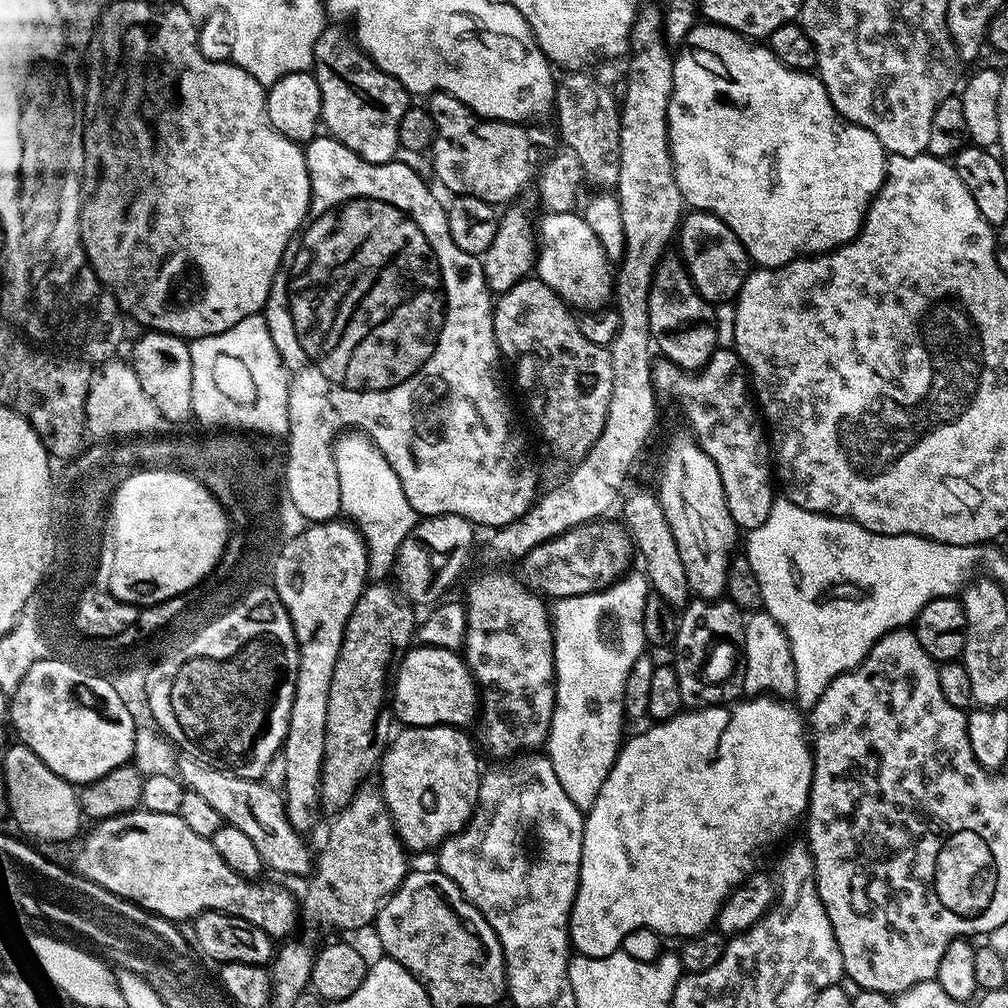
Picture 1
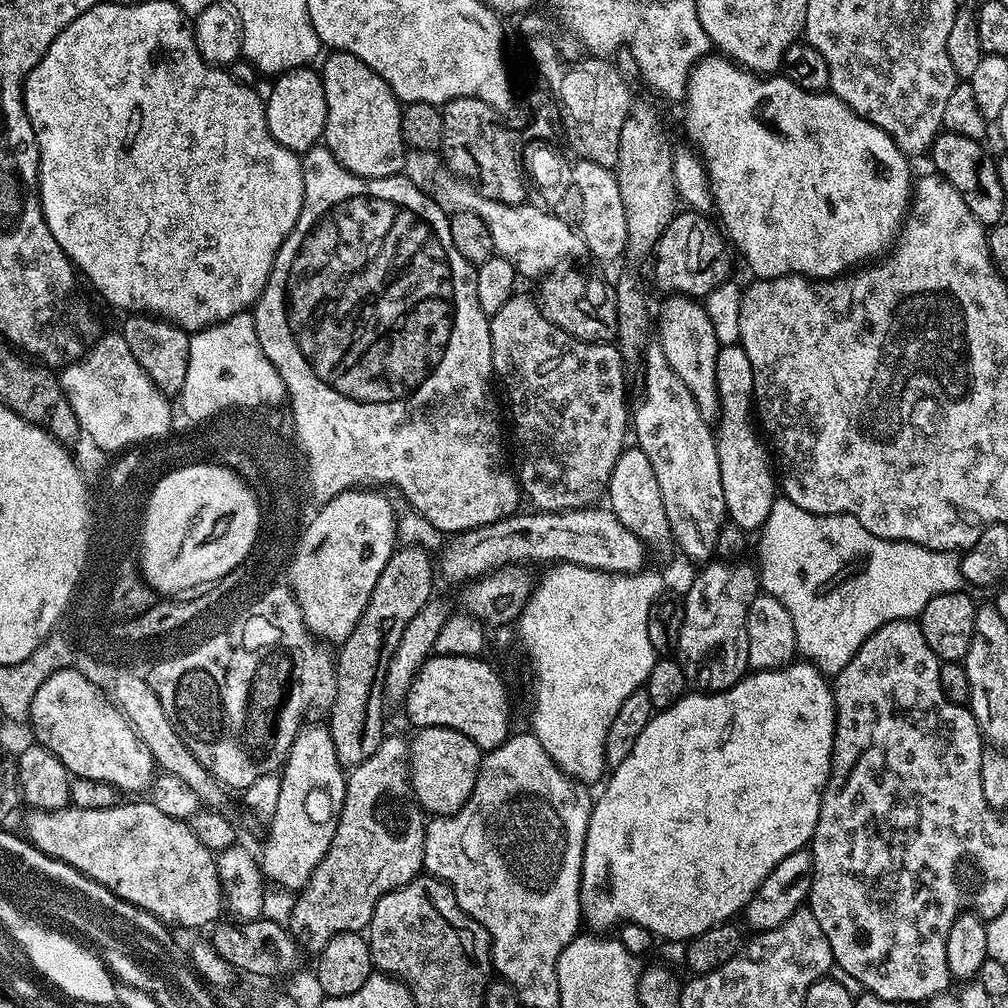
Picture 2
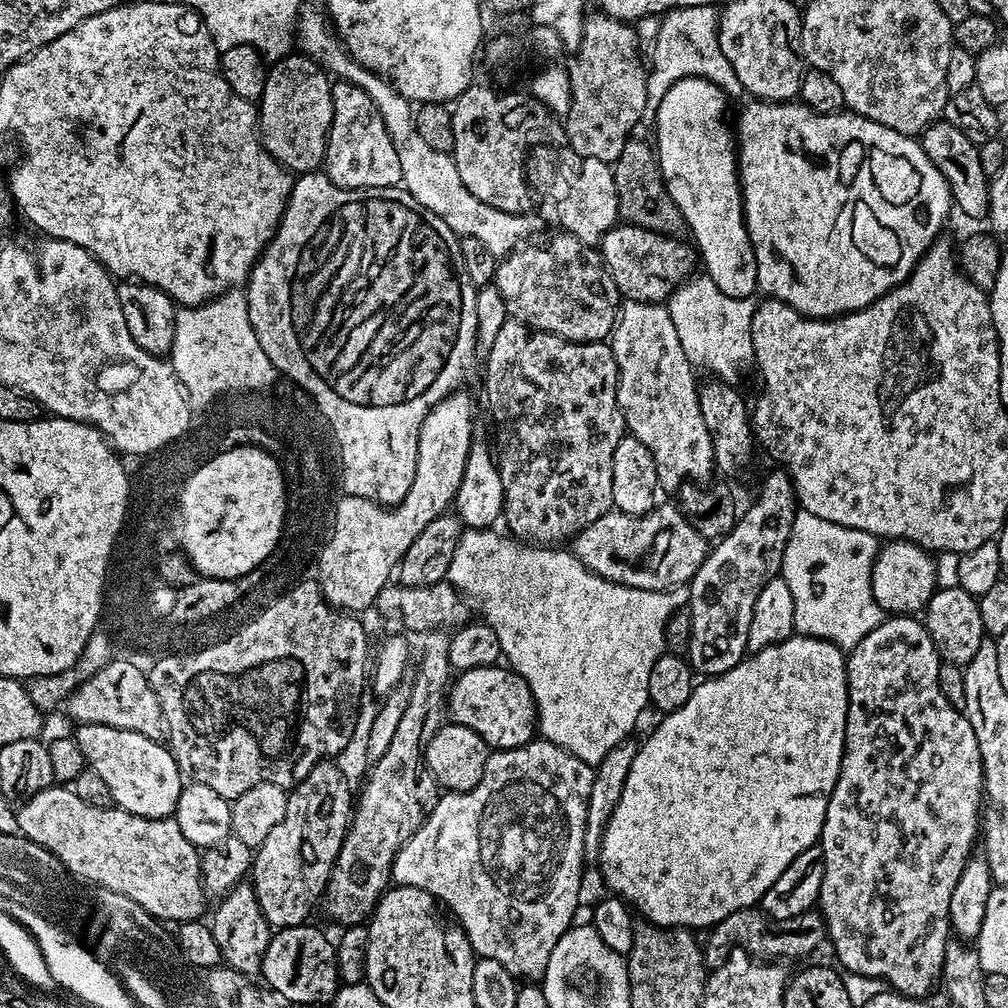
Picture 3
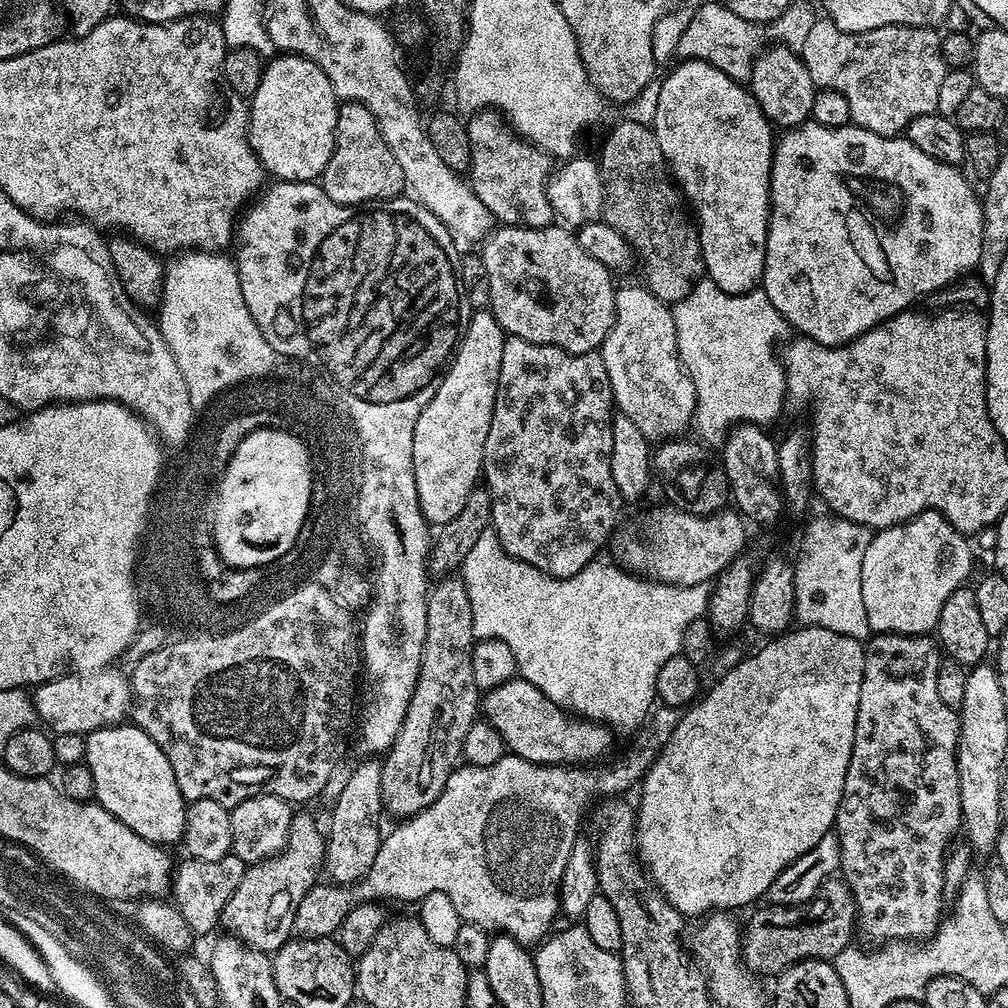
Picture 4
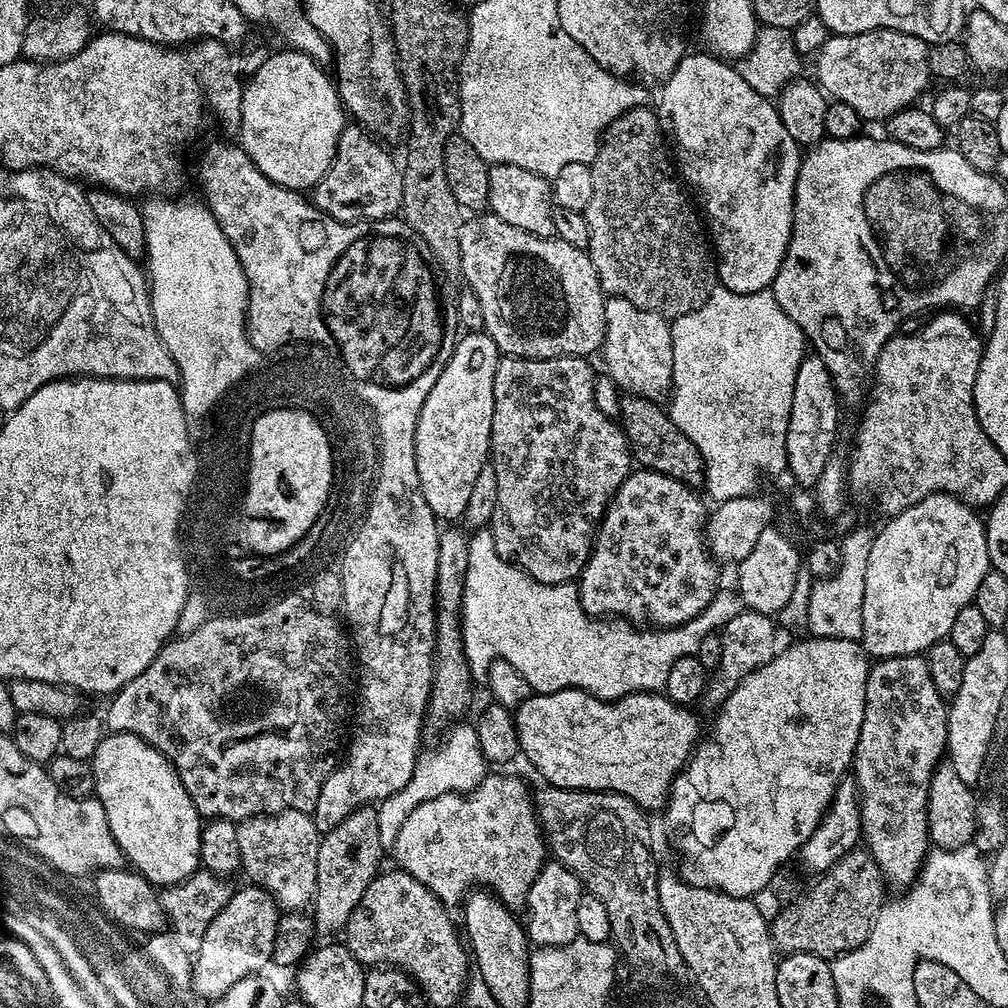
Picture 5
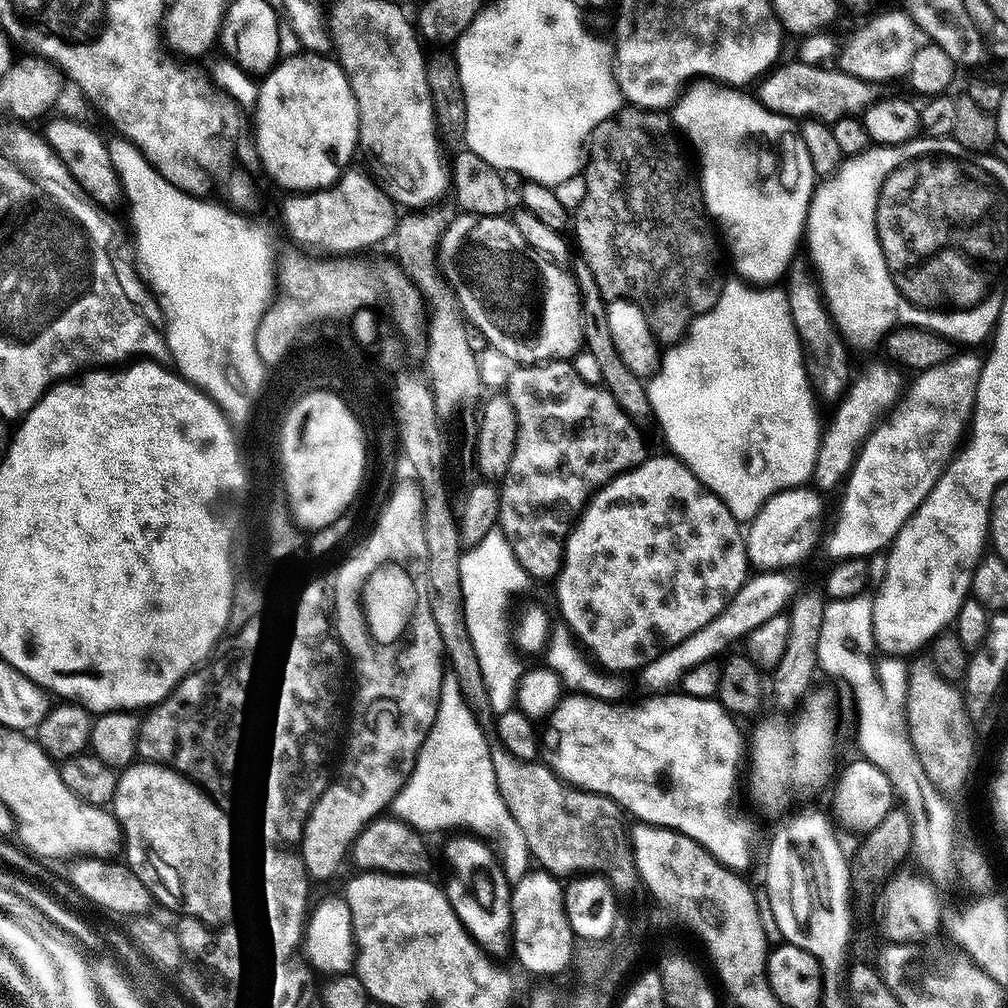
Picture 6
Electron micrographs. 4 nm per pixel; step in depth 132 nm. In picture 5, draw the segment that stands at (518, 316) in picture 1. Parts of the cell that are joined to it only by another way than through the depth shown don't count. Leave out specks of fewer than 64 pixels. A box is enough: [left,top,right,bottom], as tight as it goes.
[490,355,634,584]

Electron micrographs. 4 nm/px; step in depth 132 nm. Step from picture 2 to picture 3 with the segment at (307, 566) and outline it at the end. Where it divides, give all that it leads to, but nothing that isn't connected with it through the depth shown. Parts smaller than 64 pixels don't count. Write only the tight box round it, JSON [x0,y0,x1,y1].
[330,390,473,590]

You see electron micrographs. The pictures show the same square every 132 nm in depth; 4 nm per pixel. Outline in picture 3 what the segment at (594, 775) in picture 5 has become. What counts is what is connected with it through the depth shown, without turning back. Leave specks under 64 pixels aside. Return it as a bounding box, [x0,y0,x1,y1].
[446,666,538,750]

